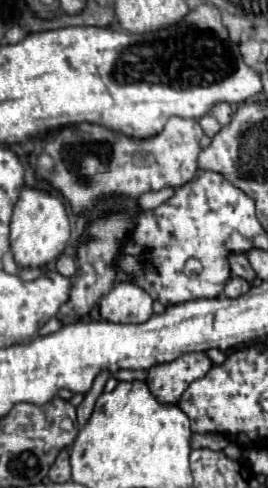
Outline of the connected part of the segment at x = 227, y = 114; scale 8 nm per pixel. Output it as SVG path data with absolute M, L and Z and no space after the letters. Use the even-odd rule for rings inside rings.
M220 103L220 105L216 105L216 109L212 109L212 117L220 123L220 125L228 125L230 121L232 121L232 107L230 105L224 105L224 103Z

